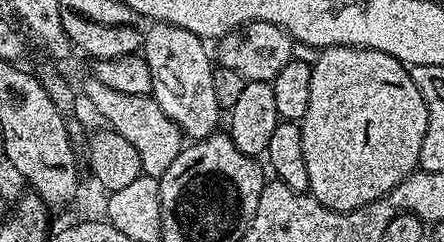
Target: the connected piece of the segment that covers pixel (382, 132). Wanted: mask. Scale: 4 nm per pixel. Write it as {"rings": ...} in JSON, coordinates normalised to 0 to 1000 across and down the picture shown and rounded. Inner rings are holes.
{"rings":[[[732,194],[714,223],[703,260],[703,314],[698,318],[698,438],[689,450],[689,483],[673,496],[680,550],[680,636],[689,649],[689,719],[696,723],[694,789],[718,839],[734,847],[745,872],[795,872],[815,847],[833,847],[833,831],[851,831],[878,781],[887,781],[939,702],[946,636],[950,632],[950,566],[959,566],[959,517],[964,512],[964,455],[959,417],[941,368],[941,351],[928,326],[926,289],[899,244],[878,236],[878,219],[860,219],[851,202],[831,194]]]}

